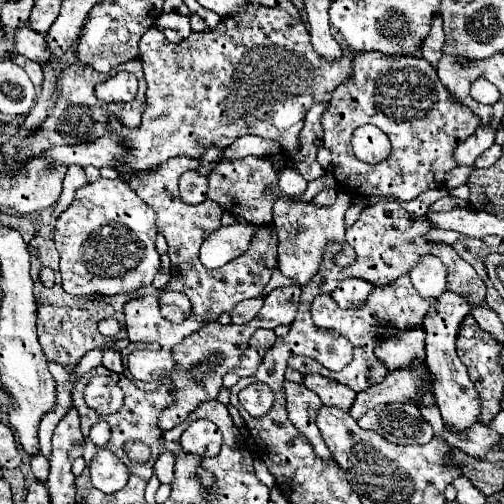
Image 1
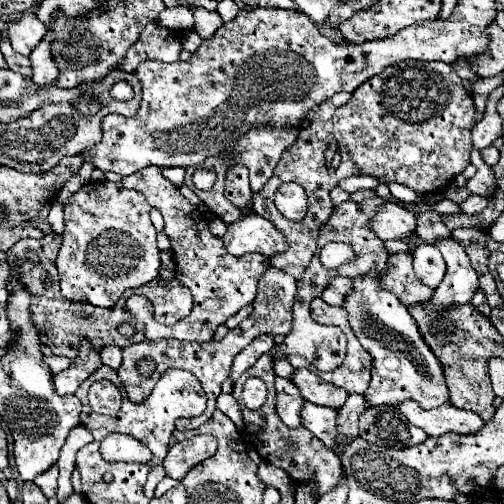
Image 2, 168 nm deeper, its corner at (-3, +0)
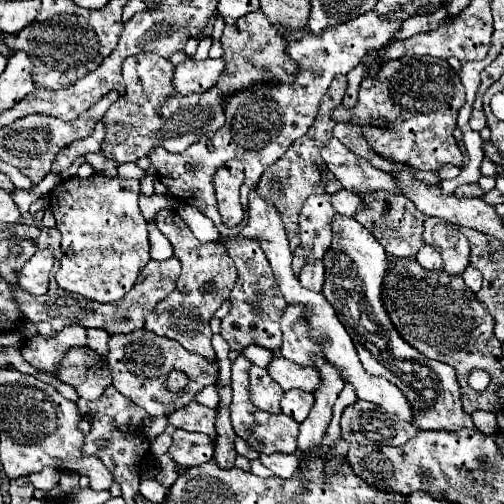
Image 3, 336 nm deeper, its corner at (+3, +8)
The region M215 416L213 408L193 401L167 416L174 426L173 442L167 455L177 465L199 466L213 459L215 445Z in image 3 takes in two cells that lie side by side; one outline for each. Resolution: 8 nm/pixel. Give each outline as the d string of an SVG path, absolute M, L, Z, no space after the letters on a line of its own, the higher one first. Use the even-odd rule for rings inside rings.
M193 401L184 408L172 412L171 416L167 416L167 422L176 429L182 428L182 430L206 434L215 441L215 416L215 409Z
M177 428L171 435L173 442L167 455L177 465L199 466L213 459L215 441L210 436Z

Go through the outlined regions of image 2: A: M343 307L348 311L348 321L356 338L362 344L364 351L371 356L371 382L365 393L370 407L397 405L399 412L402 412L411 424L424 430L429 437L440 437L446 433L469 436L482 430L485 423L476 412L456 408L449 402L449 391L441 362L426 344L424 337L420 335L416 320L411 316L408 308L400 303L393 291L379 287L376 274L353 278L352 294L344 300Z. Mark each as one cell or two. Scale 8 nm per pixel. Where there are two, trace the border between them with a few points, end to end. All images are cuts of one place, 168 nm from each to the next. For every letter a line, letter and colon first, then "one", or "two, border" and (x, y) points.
A: two, border (448, 402), (442, 403), (438, 407), (423, 408), (414, 400), (408, 399), (397, 405)

